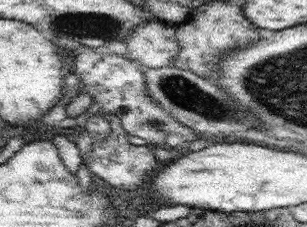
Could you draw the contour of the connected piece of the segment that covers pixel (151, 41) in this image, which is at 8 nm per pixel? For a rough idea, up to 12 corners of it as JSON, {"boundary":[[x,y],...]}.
{"boundary":[[154,18],[135,28],[127,57],[167,67],[180,51],[174,26]]}

